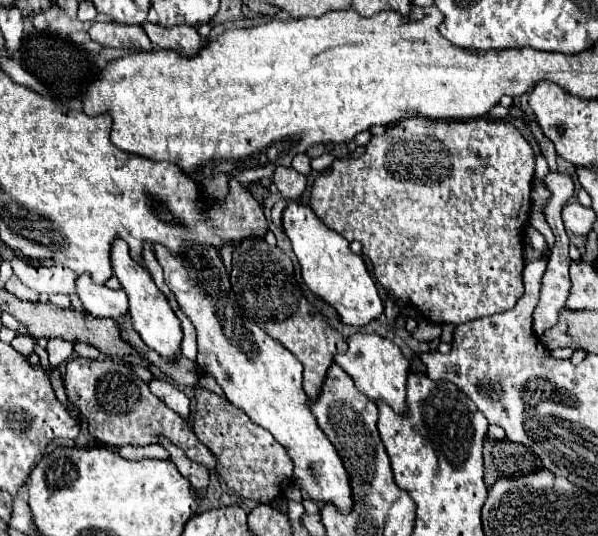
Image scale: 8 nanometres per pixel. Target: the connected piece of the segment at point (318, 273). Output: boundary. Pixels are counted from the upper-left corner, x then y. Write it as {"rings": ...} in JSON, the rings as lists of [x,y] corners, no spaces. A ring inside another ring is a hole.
{"rings":[[[290,201],[282,215],[282,227],[300,261],[302,277],[308,289],[318,297],[322,297],[326,303],[330,303],[338,311],[344,323],[362,327],[384,311],[378,289],[372,277],[368,275],[362,257],[350,249],[350,243],[342,235],[326,227],[322,219],[308,205]]]}

